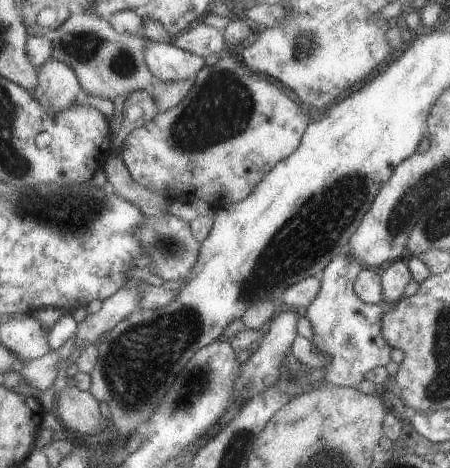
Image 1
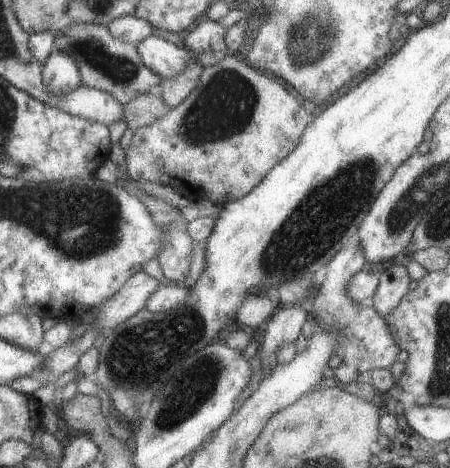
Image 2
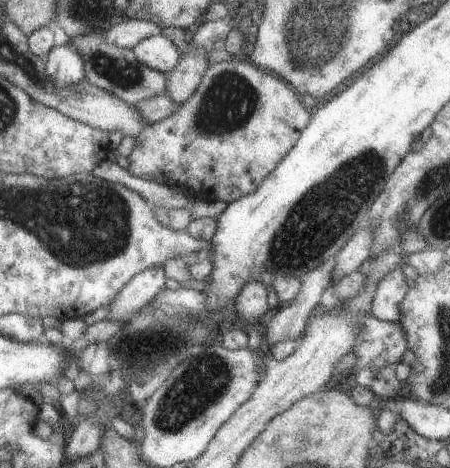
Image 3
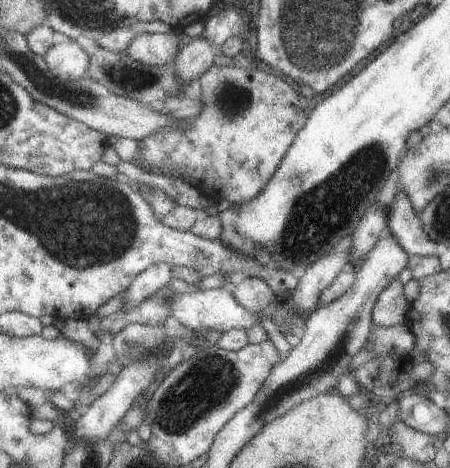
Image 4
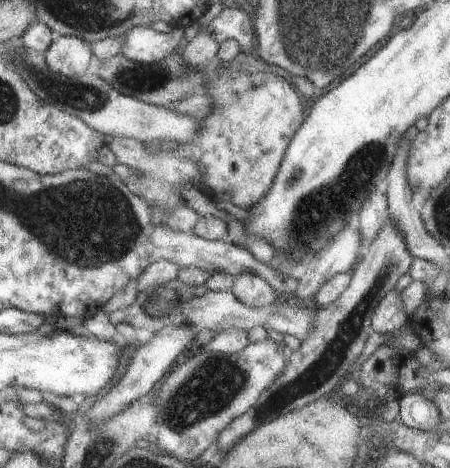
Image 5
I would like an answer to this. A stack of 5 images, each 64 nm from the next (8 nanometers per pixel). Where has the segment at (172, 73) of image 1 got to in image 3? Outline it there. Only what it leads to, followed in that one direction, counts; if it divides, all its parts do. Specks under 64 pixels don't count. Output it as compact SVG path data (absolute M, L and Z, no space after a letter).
M161 34L139 40L131 48L131 52L133 52L135 62L141 62L163 74L169 74L175 68L177 60L181 58L181 52L171 44L169 38L165 38Z

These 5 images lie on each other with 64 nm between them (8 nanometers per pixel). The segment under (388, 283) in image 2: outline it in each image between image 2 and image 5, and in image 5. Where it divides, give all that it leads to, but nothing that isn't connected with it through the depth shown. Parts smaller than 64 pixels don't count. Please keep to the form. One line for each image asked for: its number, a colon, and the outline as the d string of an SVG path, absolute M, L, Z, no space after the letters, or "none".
3: M401 268L389 272L377 286L373 294L373 304L371 304L371 316L381 322L395 324L401 318L401 302L409 292L407 280L403 280Z
4: M393 280L375 300L375 308L371 312L373 328L395 328L407 326L407 302L403 300L403 286L399 280Z
5: M391 290L387 296L383 296L381 304L377 304L375 310L371 312L369 330L371 334L389 334L395 332L405 320L407 318L401 310L401 300L395 294L395 290Z

